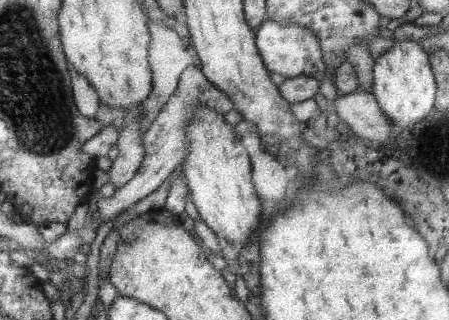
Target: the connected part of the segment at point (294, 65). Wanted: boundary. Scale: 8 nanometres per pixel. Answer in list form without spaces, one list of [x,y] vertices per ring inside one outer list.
[[[265,18],[256,30],[257,51],[261,55],[265,69],[282,77],[308,76],[320,83],[324,77],[325,64],[321,44],[309,28],[294,23],[278,23]]]

